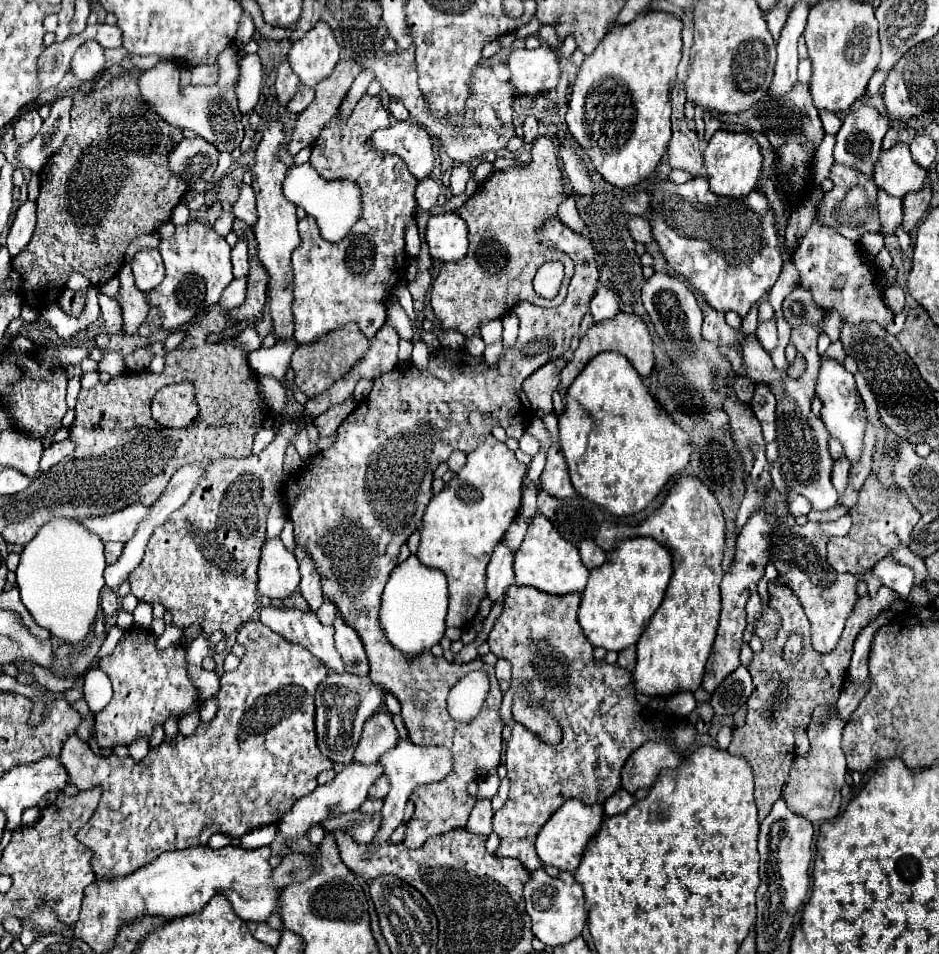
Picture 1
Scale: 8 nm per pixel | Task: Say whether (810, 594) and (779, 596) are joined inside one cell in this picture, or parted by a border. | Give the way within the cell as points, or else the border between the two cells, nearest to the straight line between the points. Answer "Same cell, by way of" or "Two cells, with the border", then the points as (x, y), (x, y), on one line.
Two cells, with the border (786, 586), (789, 586), (796, 594), (796, 597), (798, 597), (802, 604), (806, 617), (811, 623), (811, 642), (815, 649)

